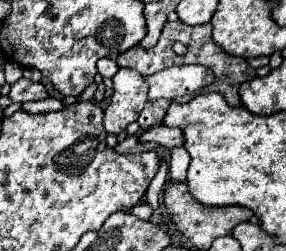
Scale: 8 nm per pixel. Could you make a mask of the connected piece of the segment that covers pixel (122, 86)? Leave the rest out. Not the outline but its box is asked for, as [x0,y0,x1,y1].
[105,68,147,134]

